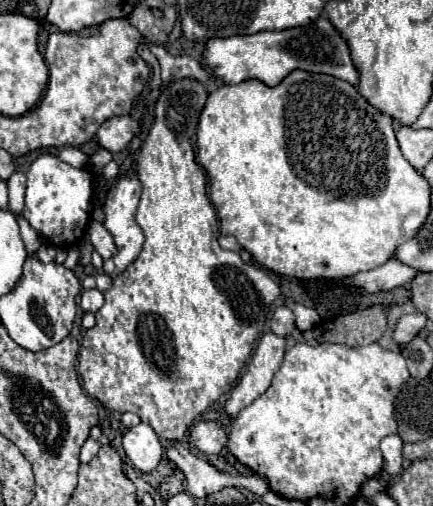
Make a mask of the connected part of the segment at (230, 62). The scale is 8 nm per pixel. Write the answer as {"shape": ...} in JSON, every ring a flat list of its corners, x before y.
{"shape":[[320,17,318,21,306,27,294,27,284,31,260,31,242,37,236,35,226,39,210,39,206,43,204,57,212,73,222,77,226,85,258,79,268,87,276,87,294,69,340,77,342,81,348,81,354,87,358,85,360,79,360,71,356,69,350,57,346,39,336,31,336,27,326,17]]}

